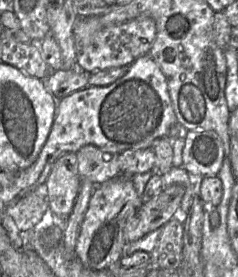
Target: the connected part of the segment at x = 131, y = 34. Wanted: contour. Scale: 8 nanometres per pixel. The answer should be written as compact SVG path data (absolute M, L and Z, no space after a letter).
M99 16L78 17L73 28L77 67L93 73L99 70L129 67L143 55L149 54L156 38L156 23L150 17L139 17L117 25L104 26Z

